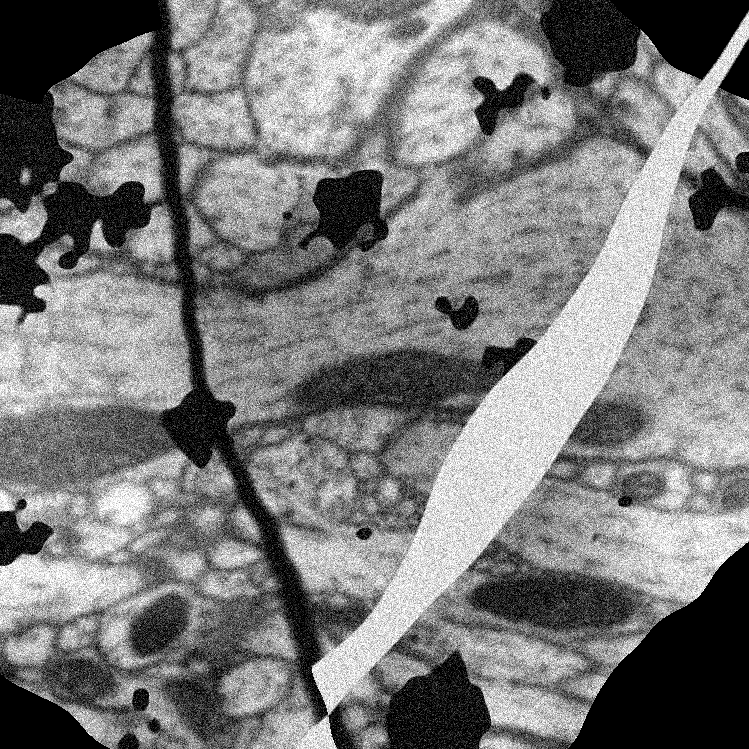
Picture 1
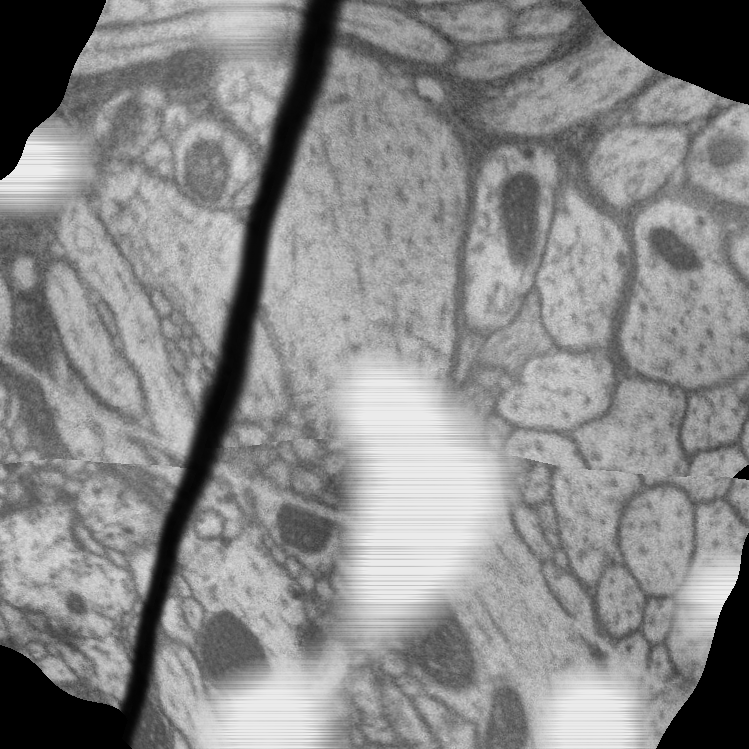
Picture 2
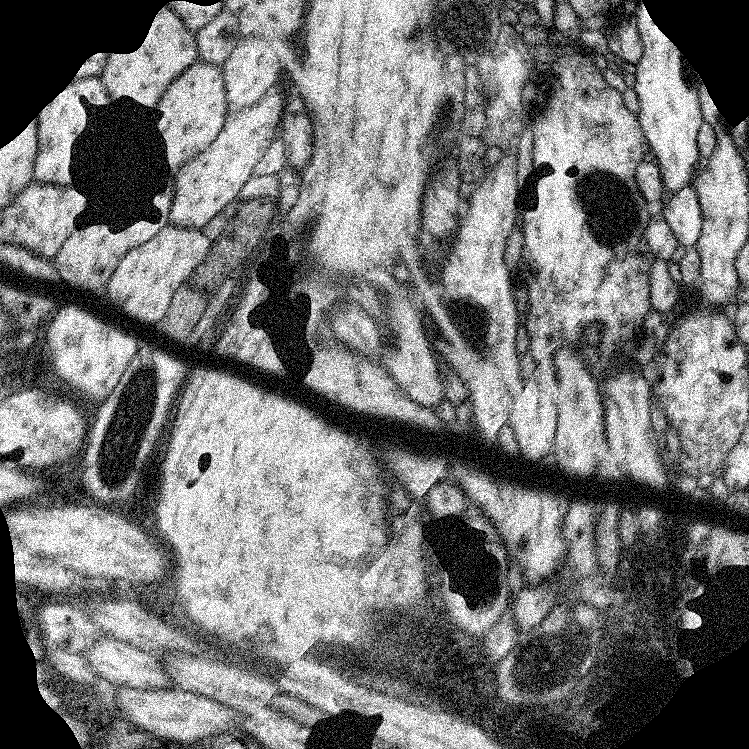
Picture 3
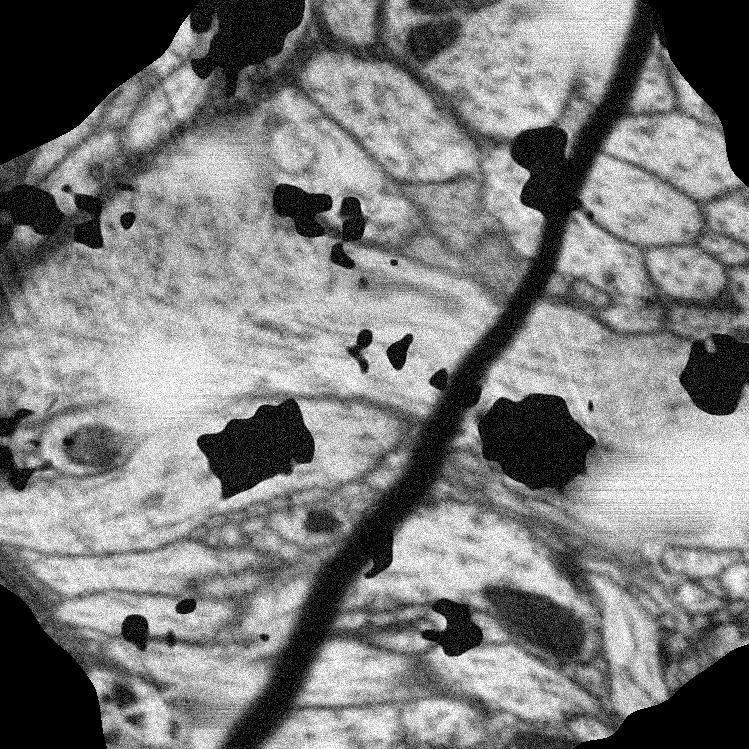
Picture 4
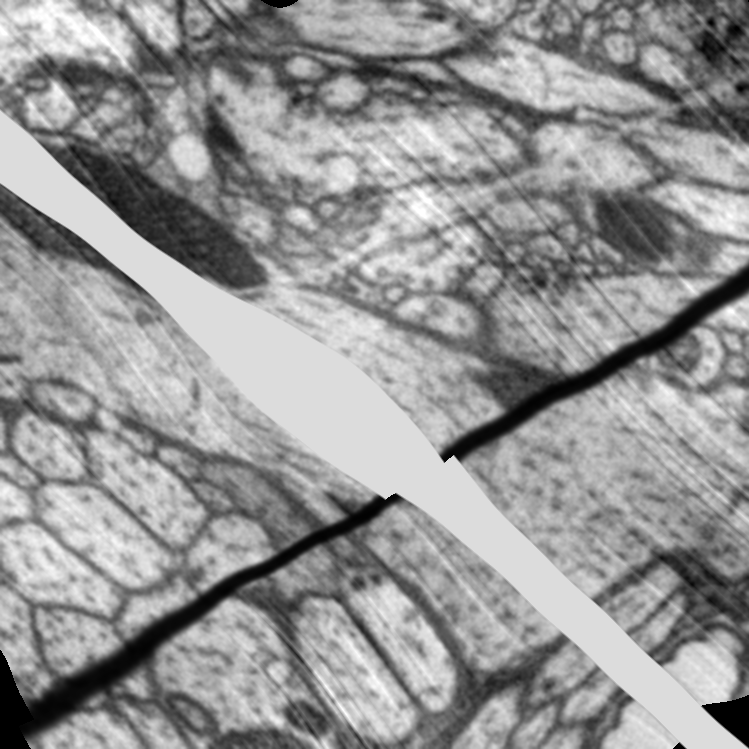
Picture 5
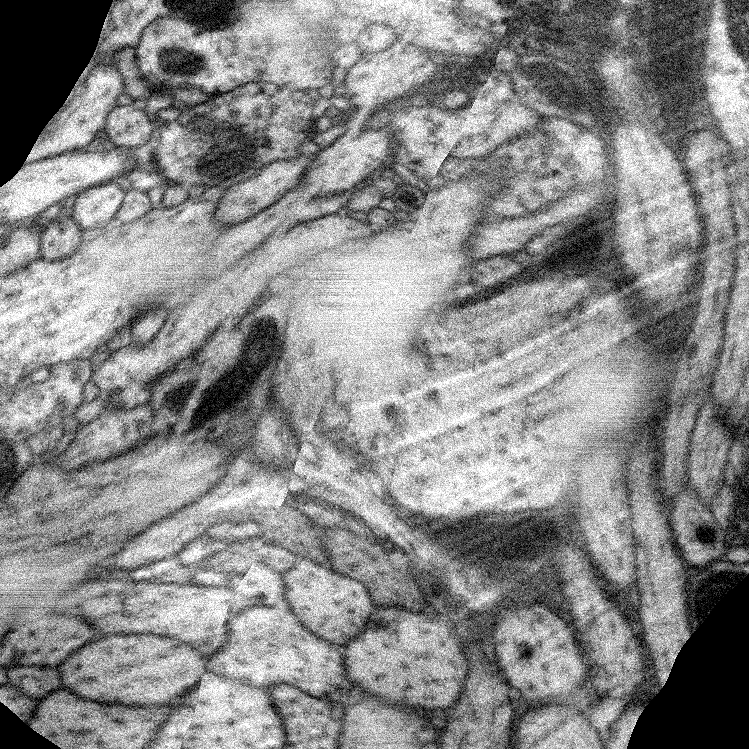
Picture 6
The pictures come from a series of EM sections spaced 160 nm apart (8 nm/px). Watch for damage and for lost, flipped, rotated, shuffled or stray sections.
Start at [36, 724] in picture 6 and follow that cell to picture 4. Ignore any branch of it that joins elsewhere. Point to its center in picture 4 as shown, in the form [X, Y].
[692, 155]

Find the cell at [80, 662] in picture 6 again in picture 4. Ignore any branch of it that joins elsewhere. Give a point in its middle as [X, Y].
[626, 198]

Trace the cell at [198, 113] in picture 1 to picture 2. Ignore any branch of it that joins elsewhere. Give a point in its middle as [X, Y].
[639, 444]

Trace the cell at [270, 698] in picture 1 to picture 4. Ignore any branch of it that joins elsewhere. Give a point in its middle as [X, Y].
[441, 721]

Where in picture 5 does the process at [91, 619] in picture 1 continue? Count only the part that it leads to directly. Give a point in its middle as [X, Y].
[197, 21]

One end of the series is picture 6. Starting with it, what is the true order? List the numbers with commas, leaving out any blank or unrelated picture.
6, 3, 2, 4, 5, 1

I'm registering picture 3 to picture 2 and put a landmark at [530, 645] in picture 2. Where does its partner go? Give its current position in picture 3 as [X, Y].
[364, 81]

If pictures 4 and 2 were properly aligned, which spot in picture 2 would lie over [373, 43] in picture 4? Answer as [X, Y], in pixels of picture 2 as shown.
[622, 184]

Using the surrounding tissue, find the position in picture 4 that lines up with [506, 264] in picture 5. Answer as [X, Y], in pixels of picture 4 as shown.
[332, 492]

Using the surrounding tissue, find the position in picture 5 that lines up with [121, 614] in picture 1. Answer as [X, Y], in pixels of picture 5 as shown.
[221, 37]

